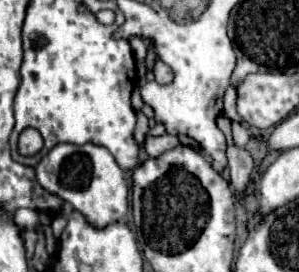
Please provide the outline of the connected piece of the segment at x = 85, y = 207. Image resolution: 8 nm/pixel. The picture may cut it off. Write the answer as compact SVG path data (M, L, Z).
M57 144L39 164L37 164L37 182L51 194L59 196L63 202L71 204L73 210L81 212L93 228L105 228L109 224L121 222L127 214L127 182L123 170L101 146L75 146L75 144Z

